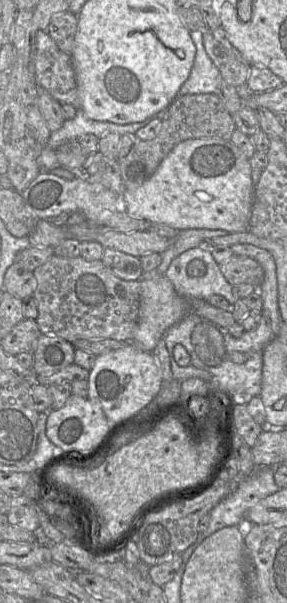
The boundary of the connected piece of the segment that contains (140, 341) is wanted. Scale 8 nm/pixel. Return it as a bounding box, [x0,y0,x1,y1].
[131,270,236,352]

